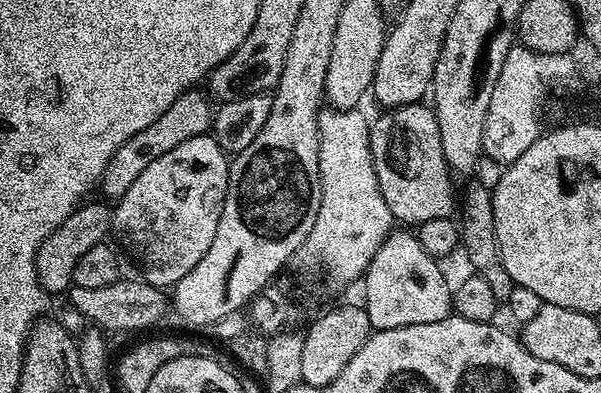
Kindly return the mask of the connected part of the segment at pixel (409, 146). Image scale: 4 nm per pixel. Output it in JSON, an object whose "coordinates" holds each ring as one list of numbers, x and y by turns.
{"coordinates":[[418,102,380,114,369,126,371,158,379,178,379,190,383,190,383,202,387,202,394,221,416,226,431,222,431,218,452,217,454,177,443,154,443,142,439,142,439,122,432,107]]}

